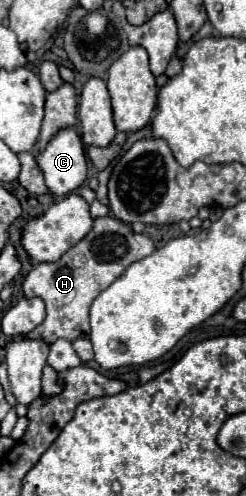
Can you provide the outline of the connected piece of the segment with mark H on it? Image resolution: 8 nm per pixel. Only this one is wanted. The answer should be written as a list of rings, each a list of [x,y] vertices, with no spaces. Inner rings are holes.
[[[99,217],[93,223],[93,229],[87,237],[71,247],[57,263],[39,263],[35,265],[23,281],[23,293],[27,299],[39,297],[45,301],[47,317],[41,327],[35,327],[25,335],[25,339],[43,339],[53,343],[57,339],[75,341],[79,337],[89,337],[89,307],[93,299],[121,277],[129,263],[143,259],[155,251],[153,241],[143,233],[133,233],[131,225],[121,223],[117,217]]]

